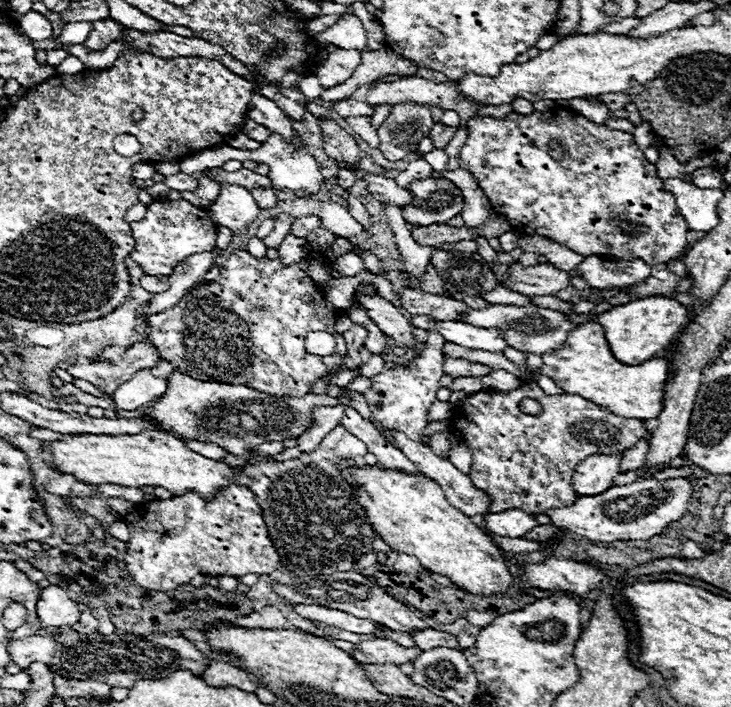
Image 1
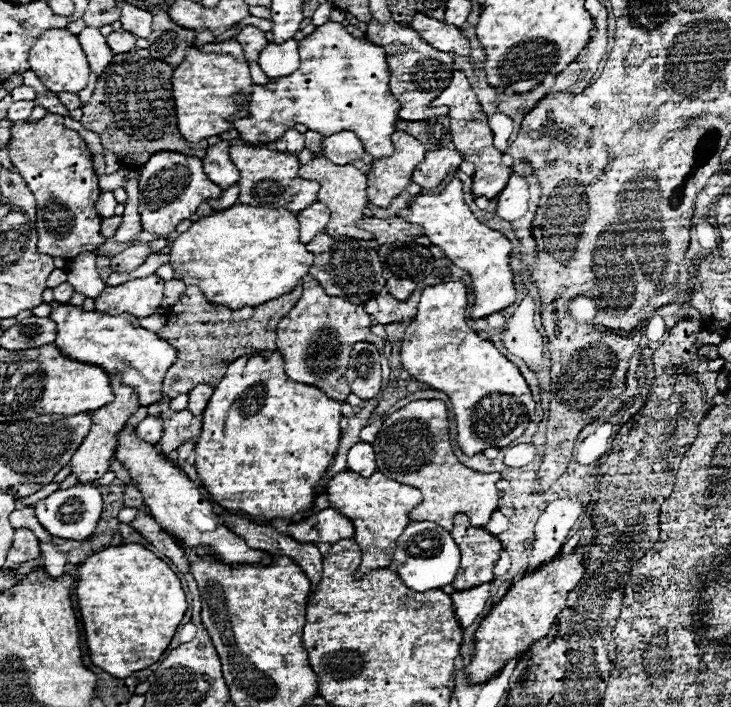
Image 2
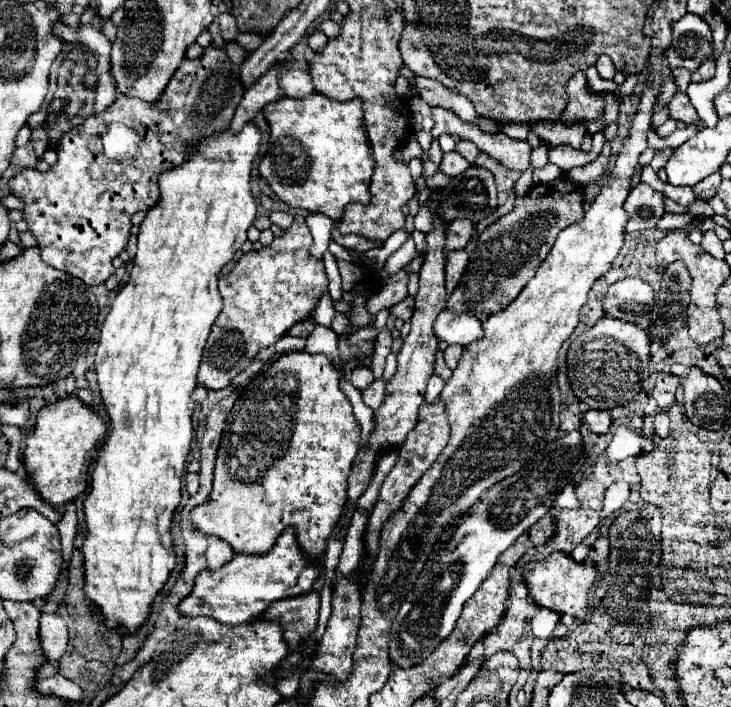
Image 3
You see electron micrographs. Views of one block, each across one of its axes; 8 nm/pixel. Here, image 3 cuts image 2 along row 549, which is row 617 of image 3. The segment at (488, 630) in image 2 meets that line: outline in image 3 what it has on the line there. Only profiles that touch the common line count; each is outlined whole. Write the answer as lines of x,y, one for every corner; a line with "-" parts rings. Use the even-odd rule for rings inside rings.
552,552
548,558
538,560
538,562
528,562
524,566
524,582
530,588
530,598
544,606
550,608
558,614
570,614
574,618
584,620
590,612
588,608
588,590
594,586
598,578
598,570
592,562
576,562
570,554
564,552

